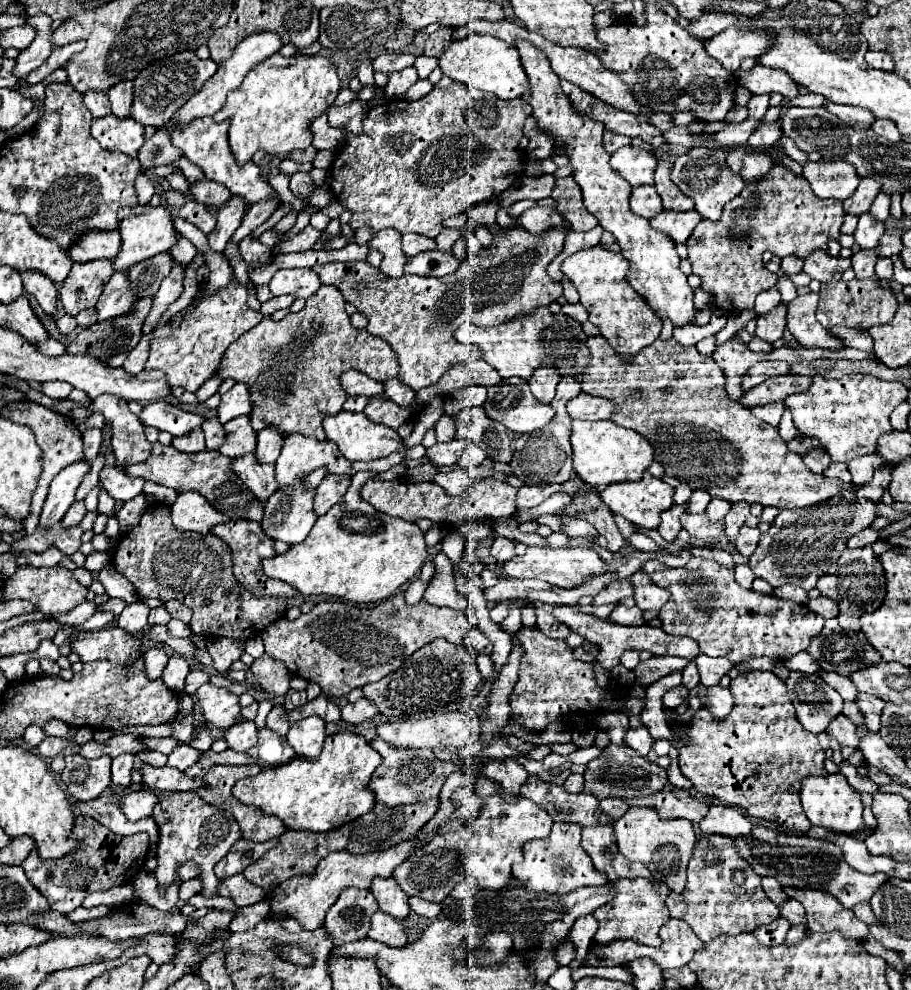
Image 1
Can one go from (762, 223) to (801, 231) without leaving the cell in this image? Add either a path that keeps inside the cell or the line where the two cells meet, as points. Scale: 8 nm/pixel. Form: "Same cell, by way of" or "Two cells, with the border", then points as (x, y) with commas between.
Same cell, by way of (782, 220)

